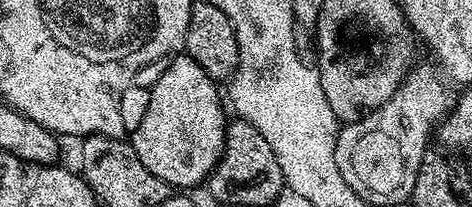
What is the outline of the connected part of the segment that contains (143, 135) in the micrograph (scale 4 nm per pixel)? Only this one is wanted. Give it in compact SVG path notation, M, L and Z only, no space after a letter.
M174 55L169 58L166 70L158 77L158 82L154 85L154 90L150 93L150 102L146 105L146 110L142 113L142 118L138 121L138 126L133 126L132 129L132 144L136 155L140 159L140 163L144 163L144 167L148 167L148 171L152 171L152 175L156 175L160 179L164 179L171 187L178 187L178 185L198 185L207 180L210 174L213 173L214 168L217 167L218 161L222 158L222 148L226 142L226 127L228 124L228 117L222 114L222 101L218 98L218 89L215 78L209 77L204 71L204 67L200 67L200 63L196 63L192 58L185 55Z

